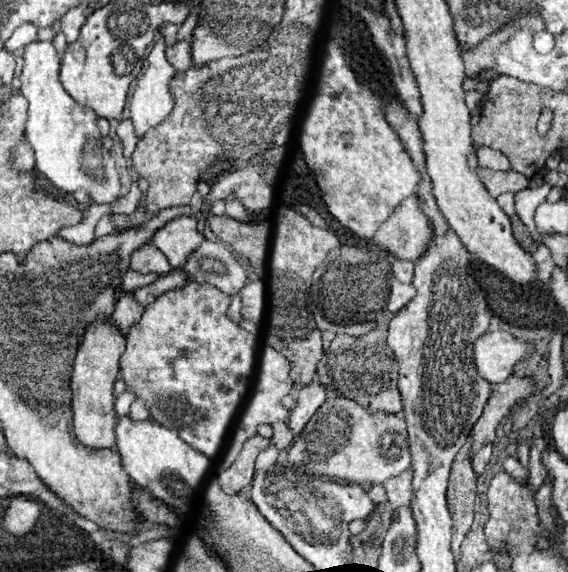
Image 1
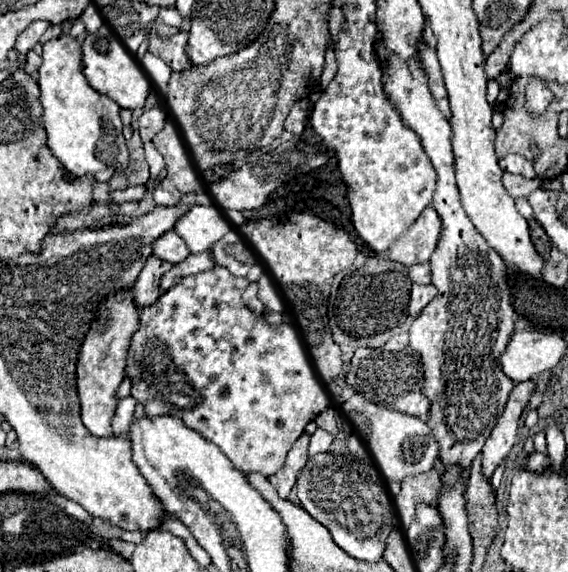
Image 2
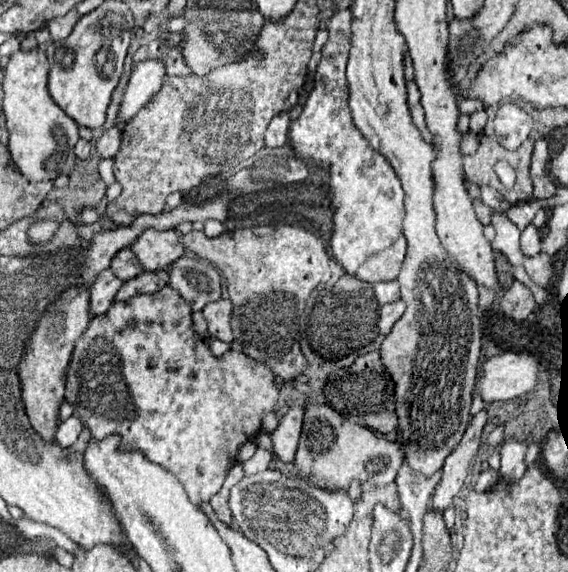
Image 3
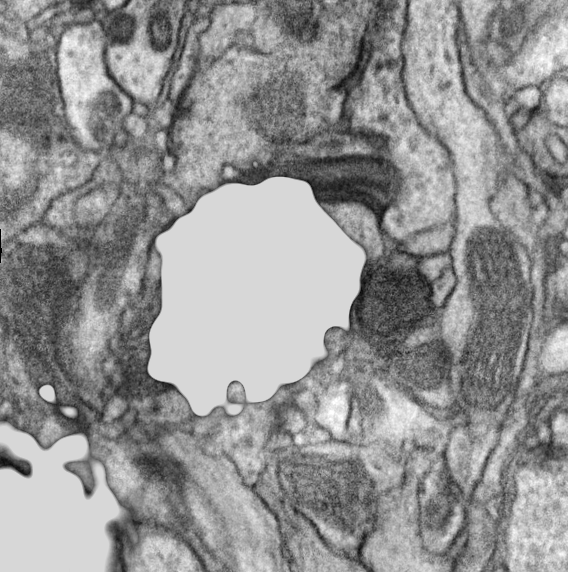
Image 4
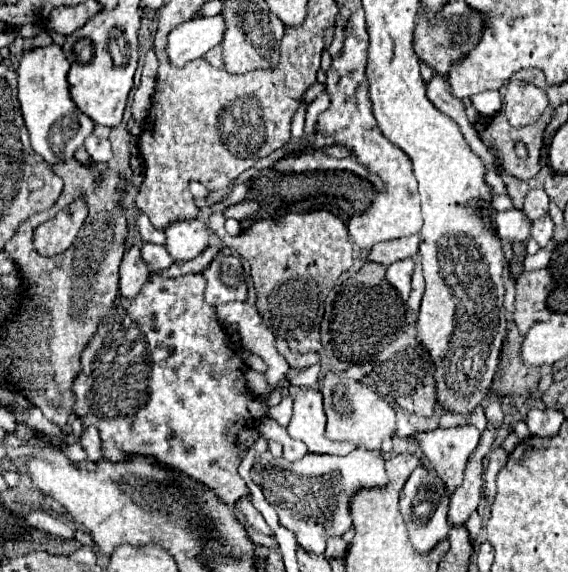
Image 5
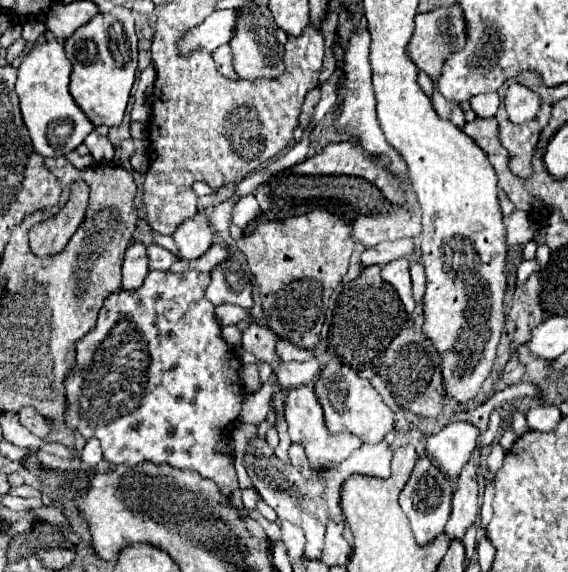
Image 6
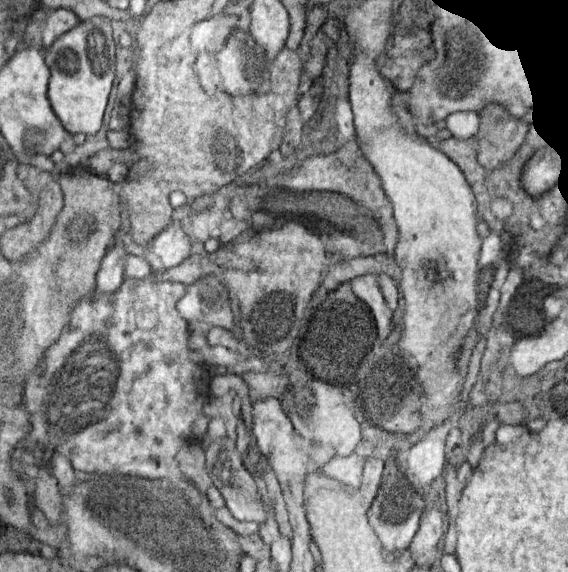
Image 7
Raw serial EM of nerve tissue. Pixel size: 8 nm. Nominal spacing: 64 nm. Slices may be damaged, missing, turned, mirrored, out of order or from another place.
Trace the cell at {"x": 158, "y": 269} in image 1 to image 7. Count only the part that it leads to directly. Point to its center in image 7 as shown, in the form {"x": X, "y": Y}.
{"x": 137, "y": 267}

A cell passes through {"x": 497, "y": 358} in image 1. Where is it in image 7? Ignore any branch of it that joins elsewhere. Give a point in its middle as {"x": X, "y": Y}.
{"x": 529, "y": 356}

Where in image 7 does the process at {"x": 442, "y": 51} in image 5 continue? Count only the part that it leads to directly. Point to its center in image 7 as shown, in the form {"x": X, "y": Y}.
{"x": 404, "y": 56}

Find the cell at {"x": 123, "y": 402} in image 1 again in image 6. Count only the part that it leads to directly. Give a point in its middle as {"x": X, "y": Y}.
{"x": 92, "y": 455}

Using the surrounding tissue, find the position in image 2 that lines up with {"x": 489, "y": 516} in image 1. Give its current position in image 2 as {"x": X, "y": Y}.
{"x": 512, "y": 517}

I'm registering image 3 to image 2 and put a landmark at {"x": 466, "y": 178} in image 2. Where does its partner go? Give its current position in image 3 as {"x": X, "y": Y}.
{"x": 438, "y": 201}

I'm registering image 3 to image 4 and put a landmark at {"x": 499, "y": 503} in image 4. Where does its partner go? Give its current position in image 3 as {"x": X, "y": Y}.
{"x": 449, "y": 528}

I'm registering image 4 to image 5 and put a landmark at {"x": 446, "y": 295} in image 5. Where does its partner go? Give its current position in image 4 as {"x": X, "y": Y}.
{"x": 475, "y": 290}

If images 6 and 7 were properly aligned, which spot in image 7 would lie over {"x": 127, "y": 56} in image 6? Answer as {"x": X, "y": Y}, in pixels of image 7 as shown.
{"x": 106, "y": 65}

